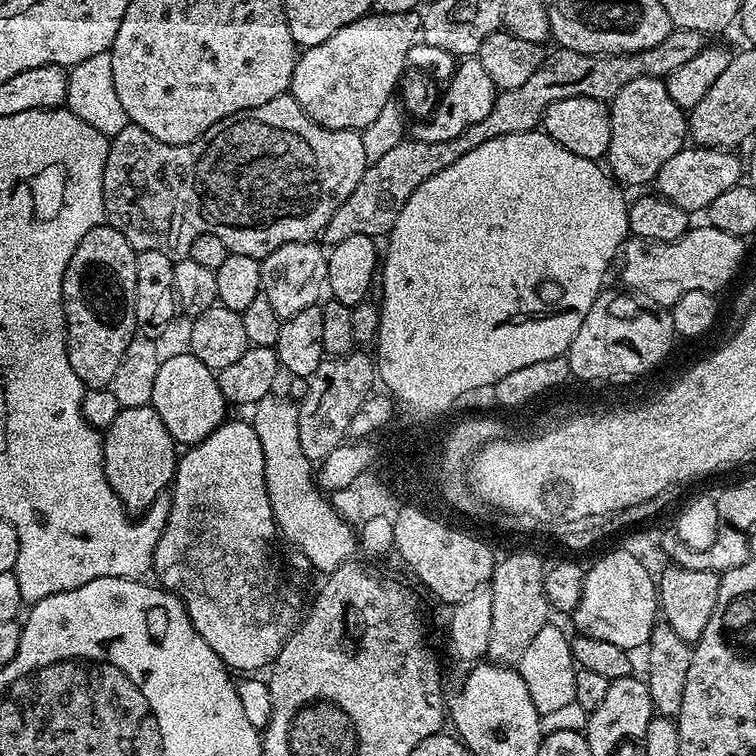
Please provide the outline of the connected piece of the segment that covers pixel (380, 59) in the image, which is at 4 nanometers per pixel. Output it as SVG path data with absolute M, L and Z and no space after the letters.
M372 12L342 26L326 42L303 49L296 57L290 94L314 122L330 130L366 129L397 91L408 65L410 48L421 39L421 13Z

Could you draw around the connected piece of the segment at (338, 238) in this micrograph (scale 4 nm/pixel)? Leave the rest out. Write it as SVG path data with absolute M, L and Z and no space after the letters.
M673 28L658 46L650 50L638 50L630 54L614 54L613 56L595 56L582 54L578 50L557 47L556 52L549 51L544 57L542 66L530 74L530 79L522 82L522 86L503 89L497 95L494 106L482 122L474 122L474 126L466 126L462 134L455 138L446 138L446 142L422 142L415 138L405 138L400 144L387 151L385 155L362 174L362 182L354 186L354 194L338 206L338 210L330 218L322 233L325 245L331 246L342 242L342 238L350 238L354 234L384 238L389 235L398 222L398 214L402 206L426 182L426 178L434 178L438 170L446 170L446 166L454 166L458 158L470 154L470 150L478 150L482 142L490 142L506 134L522 134L534 132L541 127L544 112L554 102L562 102L562 98L594 98L610 102L626 86L626 82L634 82L634 78L666 78L678 66L690 62L694 54L706 47L705 33L698 30Z

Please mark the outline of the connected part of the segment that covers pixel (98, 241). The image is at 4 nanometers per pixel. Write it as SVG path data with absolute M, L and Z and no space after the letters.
M105 222L98 225L74 250L70 266L62 278L64 295L64 328L68 331L68 357L74 374L78 374L85 389L107 389L111 385L126 346L137 335L134 314L136 289L136 252Z

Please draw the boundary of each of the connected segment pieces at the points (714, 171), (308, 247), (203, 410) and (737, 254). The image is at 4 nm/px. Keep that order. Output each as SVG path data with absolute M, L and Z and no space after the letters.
M685 146L681 152L674 154L674 158L667 160L662 170L658 170L654 181L655 191L690 214L703 213L718 194L741 183L742 160L736 154L735 151L723 148Z
M316 240L290 242L286 246L278 246L274 254L260 261L260 273L262 295L270 298L274 312L280 316L281 321L286 321L298 314L298 310L306 310L321 303L328 283L328 252L325 245Z
M181 350L177 356L165 355L161 359L158 375L154 378L151 406L158 418L166 422L166 430L170 430L172 439L180 446L202 442L226 420L226 401L222 390L218 390L216 372L198 362L198 358L187 350Z
M711 226L689 227L685 236L669 244L632 238L622 249L624 265L620 268L620 276L629 293L645 296L656 306L670 306L678 302L682 294L690 294L690 290L719 293L719 288L726 287L735 278L744 260L744 244L741 237Z

